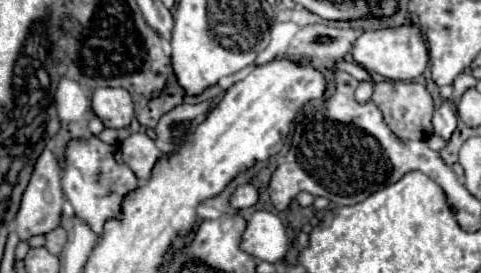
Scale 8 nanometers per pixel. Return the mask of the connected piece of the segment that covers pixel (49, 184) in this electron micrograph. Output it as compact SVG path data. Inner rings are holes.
M44 148L42 156L38 156L34 164L34 172L30 178L30 184L26 186L26 192L22 194L22 204L16 216L16 232L20 240L28 240L32 236L40 236L46 232L52 232L54 228L60 226L60 214L62 214L62 204L64 204L64 194L60 186L60 166L54 158L54 154Z

